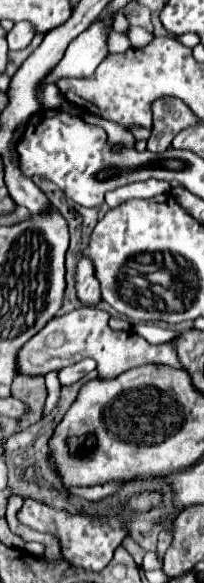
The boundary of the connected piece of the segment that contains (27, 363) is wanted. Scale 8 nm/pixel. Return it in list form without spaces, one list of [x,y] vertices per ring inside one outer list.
[[[78,308],[70,314],[52,318],[36,336],[22,346],[16,358],[16,374],[22,376],[46,376],[52,370],[62,370],[80,362],[82,358],[94,358],[98,362],[98,372],[104,380],[116,378],[122,372],[144,364],[164,364],[170,368],[184,368],[178,360],[174,342],[150,344],[134,332],[116,332],[108,326],[108,314],[98,308]]]

